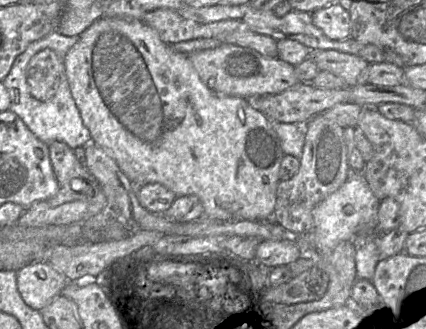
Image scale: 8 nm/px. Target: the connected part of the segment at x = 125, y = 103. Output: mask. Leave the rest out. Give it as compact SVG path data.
M102 16L79 35L77 42L67 52L63 63L72 97L85 127L91 134L92 142L113 158L137 187L148 183L160 183L176 196L195 195L203 204L203 215L206 218L228 221L271 221L276 203L276 190L280 182L279 169L284 157L272 123L246 99L224 95L208 88L200 79L189 55L174 51L170 45L161 40L155 29L138 20Z

